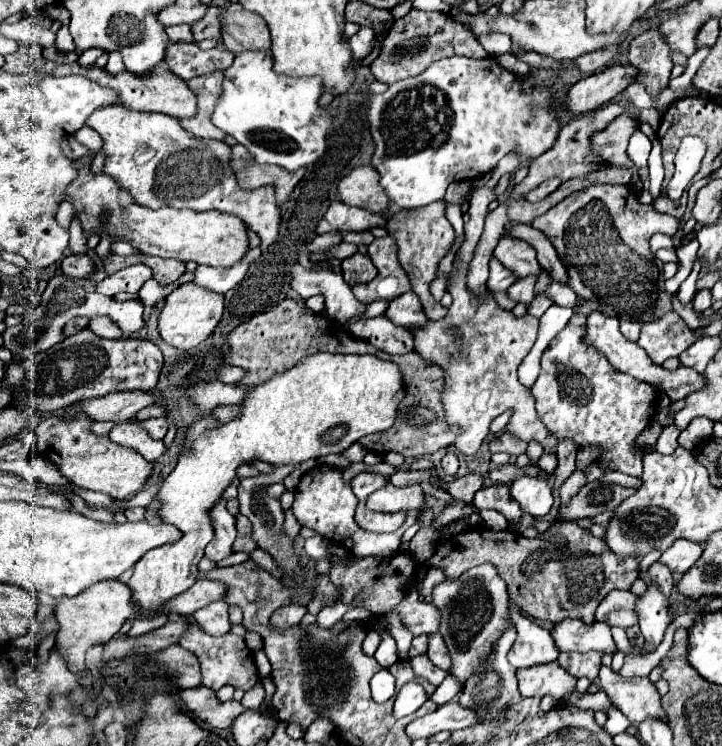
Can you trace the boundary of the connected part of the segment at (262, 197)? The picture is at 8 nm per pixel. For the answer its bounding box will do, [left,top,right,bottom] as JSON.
[88,106,280,252]

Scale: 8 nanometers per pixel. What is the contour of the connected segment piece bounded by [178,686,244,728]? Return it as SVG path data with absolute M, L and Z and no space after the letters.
M194 686L188 690L178 690L180 706L184 712L194 714L196 718L204 720L212 728L228 728L232 720L244 710L244 706L236 700L218 702L216 692L204 686Z

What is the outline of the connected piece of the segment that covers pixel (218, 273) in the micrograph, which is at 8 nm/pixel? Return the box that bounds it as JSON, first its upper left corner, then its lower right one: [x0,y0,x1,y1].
[194,248,260,292]

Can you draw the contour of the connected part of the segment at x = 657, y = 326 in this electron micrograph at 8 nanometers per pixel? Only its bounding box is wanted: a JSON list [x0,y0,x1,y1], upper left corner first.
[638,310,702,365]

